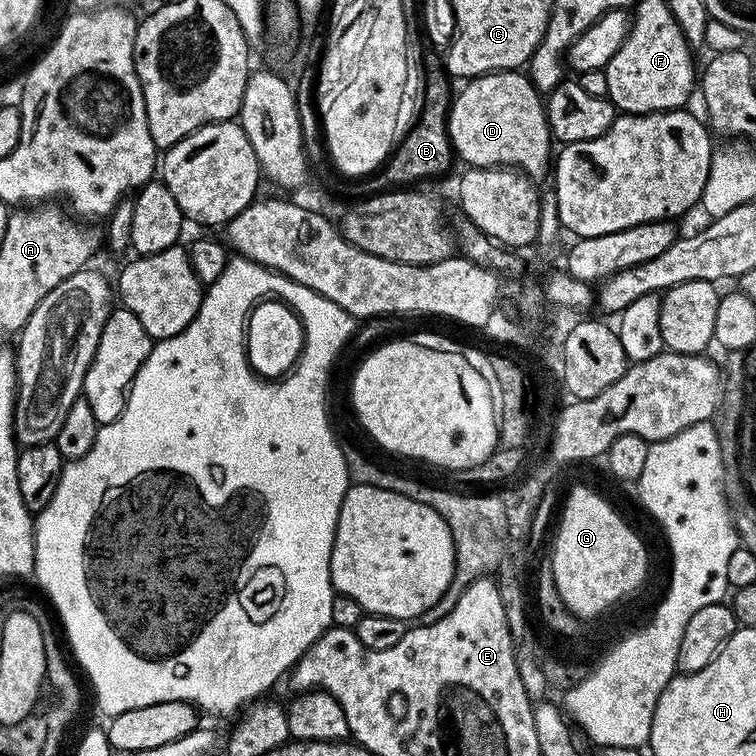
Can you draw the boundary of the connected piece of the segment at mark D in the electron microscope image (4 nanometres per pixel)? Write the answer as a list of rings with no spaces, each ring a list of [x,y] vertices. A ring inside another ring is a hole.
[[[523,71],[488,72],[485,76],[474,76],[464,89],[455,93],[452,109],[448,111],[448,133],[457,157],[473,168],[511,168],[519,170],[529,178],[549,175],[554,160],[554,141],[548,129],[544,113],[545,101]]]

